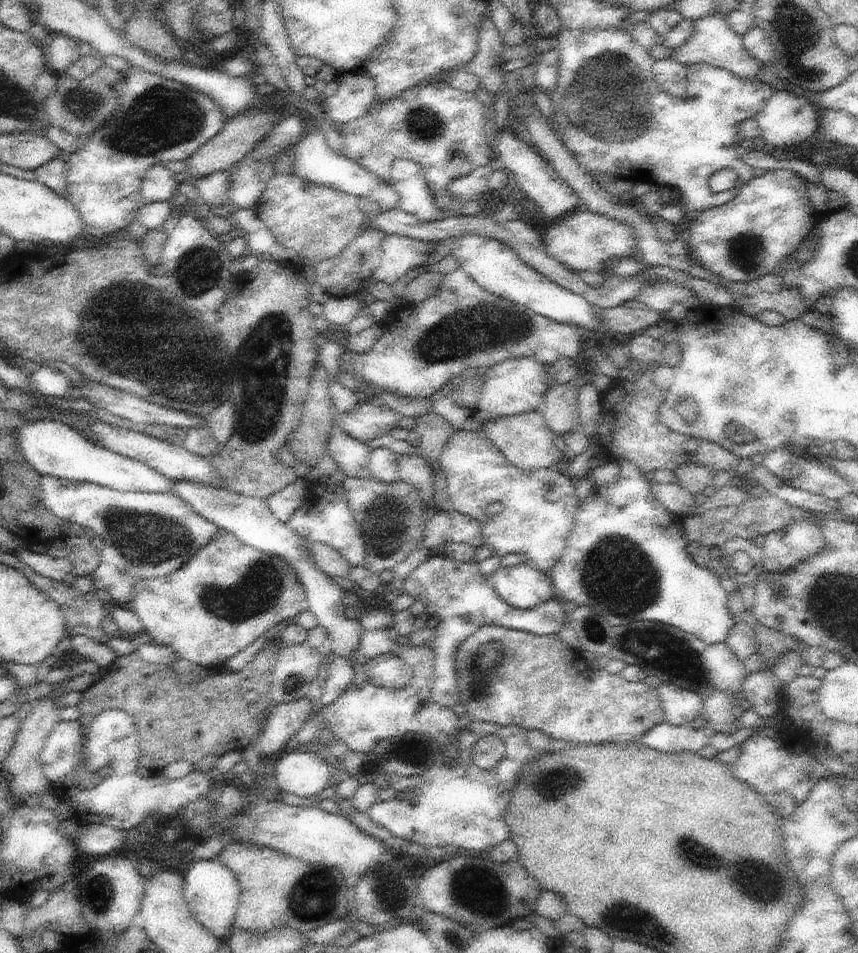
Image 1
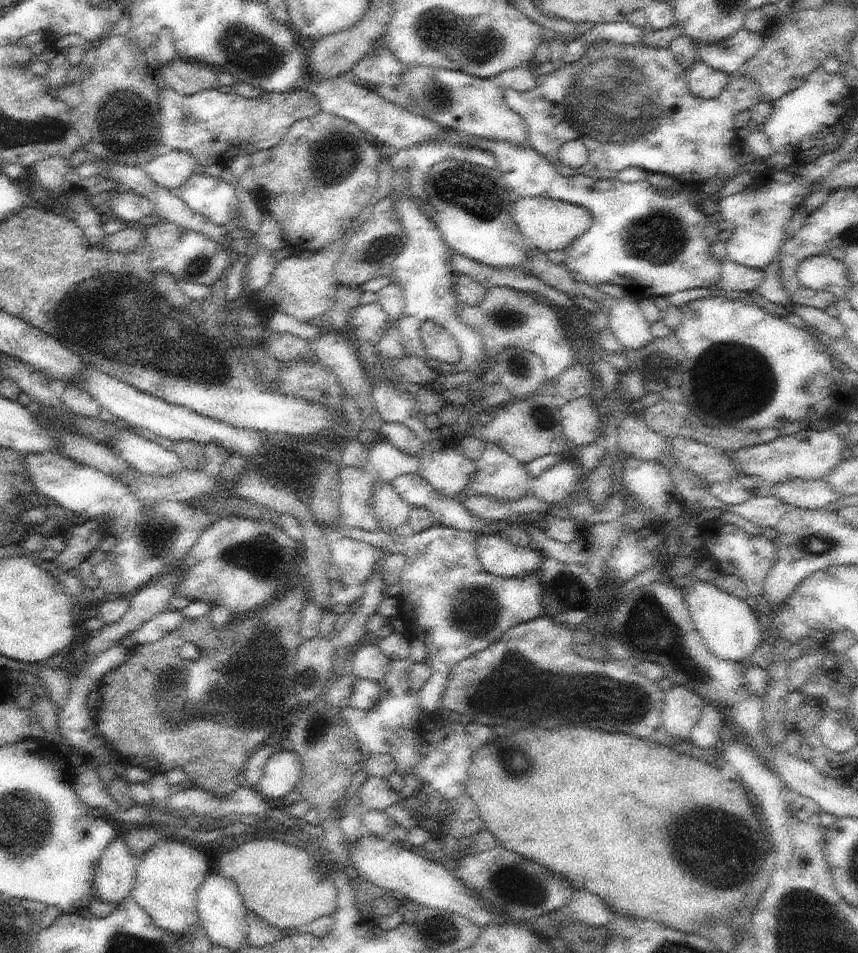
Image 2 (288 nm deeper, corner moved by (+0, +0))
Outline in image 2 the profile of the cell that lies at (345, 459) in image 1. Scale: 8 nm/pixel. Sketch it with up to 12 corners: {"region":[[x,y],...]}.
{"region":[[377,484],[373,510],[379,530],[407,526],[411,504],[393,484]]}

